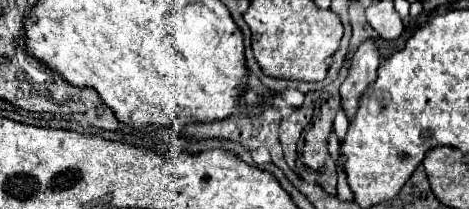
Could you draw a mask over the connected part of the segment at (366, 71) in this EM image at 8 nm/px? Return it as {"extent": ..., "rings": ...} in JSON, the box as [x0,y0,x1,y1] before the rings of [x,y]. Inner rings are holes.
{"extent":[340,39,380,121],"rings":[[[366,39],[364,43],[360,43],[358,51],[352,57],[350,73],[340,87],[342,109],[348,117],[348,121],[352,121],[352,117],[356,115],[358,103],[364,97],[366,89],[376,81],[378,63],[380,63],[380,53],[376,53],[376,41]]]}

